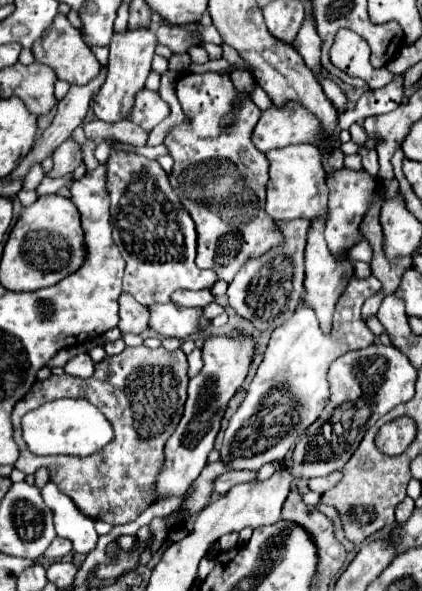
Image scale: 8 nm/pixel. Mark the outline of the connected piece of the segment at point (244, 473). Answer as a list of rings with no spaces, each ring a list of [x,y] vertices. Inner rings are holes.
[[[233,470],[233,472],[225,472],[223,476],[219,476],[215,480],[215,492],[217,494],[225,494],[229,492],[235,484],[241,484],[241,482],[251,482],[255,476],[255,472],[249,472],[249,470]]]

